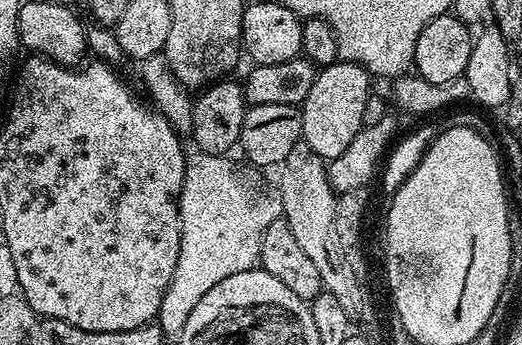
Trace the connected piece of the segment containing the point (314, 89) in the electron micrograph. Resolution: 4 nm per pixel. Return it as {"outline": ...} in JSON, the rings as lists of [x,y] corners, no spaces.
{"outline":[[[338,60],[334,64],[323,67],[317,73],[314,84],[310,88],[310,96],[302,104],[302,140],[318,156],[331,160],[342,156],[346,148],[350,148],[350,140],[358,136],[364,126],[362,112],[366,108],[366,100],[370,93],[368,87],[370,75],[358,64]]]}

